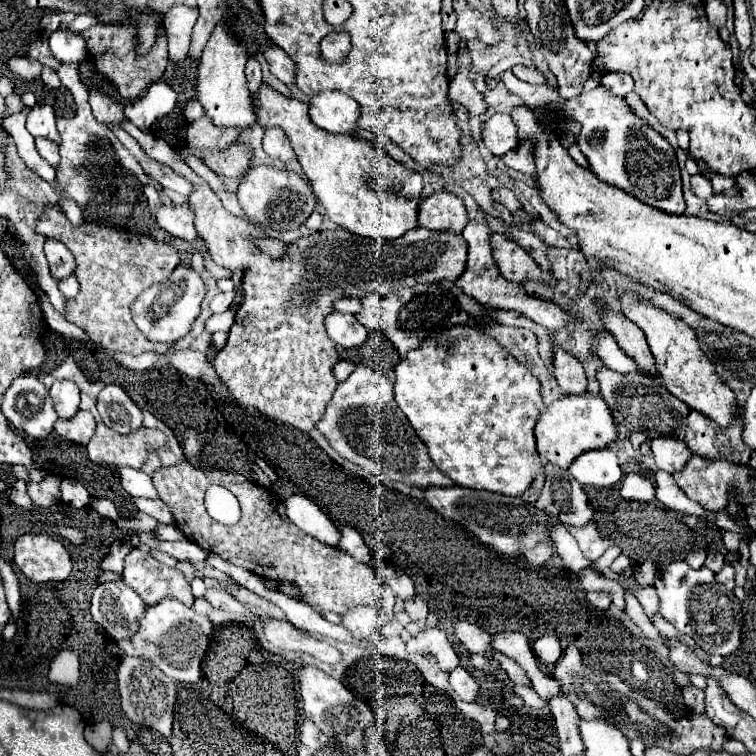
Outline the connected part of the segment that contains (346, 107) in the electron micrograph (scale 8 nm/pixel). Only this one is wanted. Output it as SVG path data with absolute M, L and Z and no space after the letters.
M320 92L310 98L310 118L328 132L348 134L358 126L360 104L340 92Z

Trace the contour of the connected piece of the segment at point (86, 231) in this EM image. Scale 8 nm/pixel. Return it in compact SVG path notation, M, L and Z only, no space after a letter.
M46 208L42 218L36 224L36 232L56 238L68 246L76 258L76 276L80 282L80 294L74 300L66 302L66 320L80 326L90 334L90 338L102 348L128 354L144 352L162 352L170 348L168 344L152 344L138 330L132 320L130 304L152 284L160 284L180 262L178 252L172 246L156 244L152 238L142 238L108 224L82 224L80 228L72 226L70 220L58 208Z

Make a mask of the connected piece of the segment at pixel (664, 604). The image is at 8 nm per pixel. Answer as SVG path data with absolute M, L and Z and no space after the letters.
M672 562L656 578L654 588L660 596L660 614L670 624L674 624L678 632L692 636L700 650L704 650L710 656L730 656L738 650L744 626L742 604L732 590L716 582L714 572L710 572L704 566L694 570L686 562Z

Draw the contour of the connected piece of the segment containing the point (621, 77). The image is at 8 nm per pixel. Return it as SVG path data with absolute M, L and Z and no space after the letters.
M608 72L600 78L600 86L604 86L612 96L628 96L634 90L634 80L628 74L620 72Z

